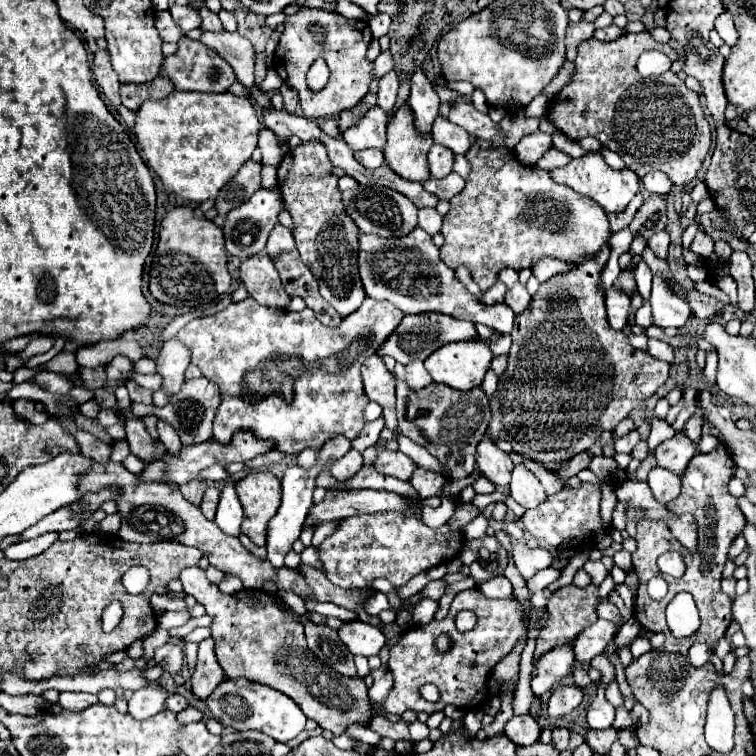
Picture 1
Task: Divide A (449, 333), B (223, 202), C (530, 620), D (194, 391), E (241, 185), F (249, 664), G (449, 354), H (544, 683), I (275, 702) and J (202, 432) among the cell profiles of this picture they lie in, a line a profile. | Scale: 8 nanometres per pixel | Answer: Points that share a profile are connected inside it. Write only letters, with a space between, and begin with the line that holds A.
A
B E
C
D J
F
G
H
I

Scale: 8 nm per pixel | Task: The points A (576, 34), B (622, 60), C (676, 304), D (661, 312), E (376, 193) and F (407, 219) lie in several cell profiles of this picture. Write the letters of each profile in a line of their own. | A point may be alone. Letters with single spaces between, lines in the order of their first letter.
A
B
C D
E F

